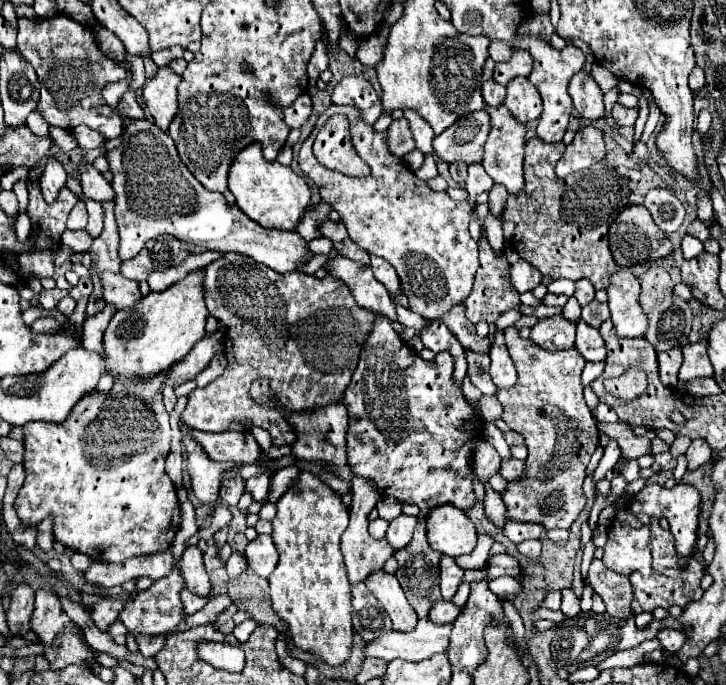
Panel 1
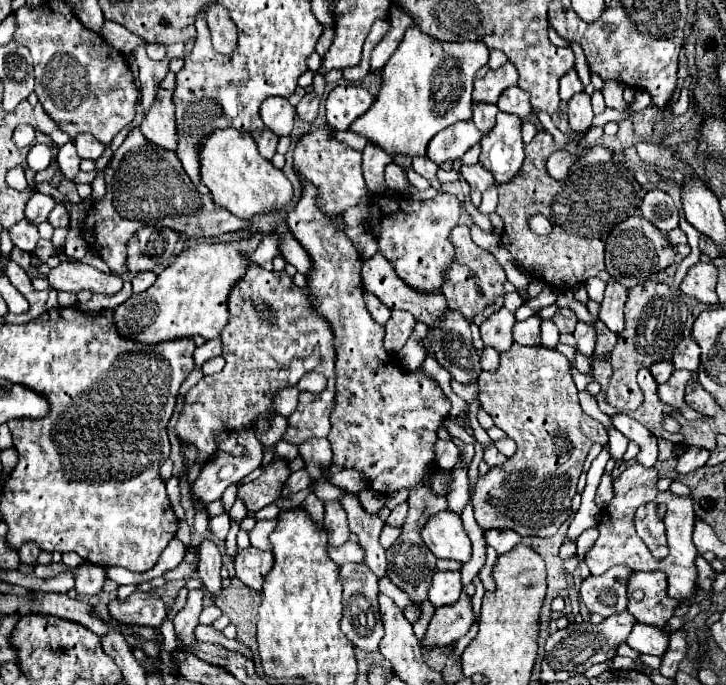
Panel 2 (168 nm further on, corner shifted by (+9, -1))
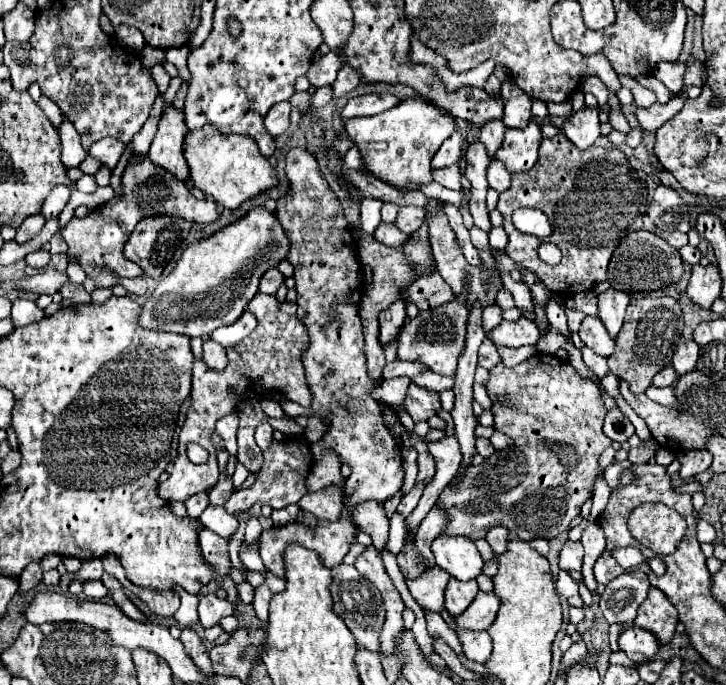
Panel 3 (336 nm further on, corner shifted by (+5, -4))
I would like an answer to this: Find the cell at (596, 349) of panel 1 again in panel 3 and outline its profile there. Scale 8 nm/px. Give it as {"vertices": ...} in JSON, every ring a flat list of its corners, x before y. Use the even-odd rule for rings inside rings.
{"vertices":[[585,317,579,329,581,341,591,347,597,355,609,357,613,353,615,341,609,337,609,333,603,329,603,323,599,317]]}

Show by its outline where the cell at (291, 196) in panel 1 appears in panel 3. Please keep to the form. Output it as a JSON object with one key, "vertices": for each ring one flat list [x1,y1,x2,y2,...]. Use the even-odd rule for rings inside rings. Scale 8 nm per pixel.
{"vertices":[[213,125,189,131,185,137,185,159,193,187,213,197,225,209,237,209,241,203,279,185,271,163,261,155,257,143,247,135,223,135]]}

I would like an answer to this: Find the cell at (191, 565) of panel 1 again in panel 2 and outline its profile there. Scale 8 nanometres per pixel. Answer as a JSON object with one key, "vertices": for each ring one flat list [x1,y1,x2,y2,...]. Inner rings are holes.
{"vertices":[[191,590,185,608,175,616,173,624,175,624,175,632,181,644,185,646,195,646,197,638,195,638,195,626,199,624,199,614,203,608,203,590]]}

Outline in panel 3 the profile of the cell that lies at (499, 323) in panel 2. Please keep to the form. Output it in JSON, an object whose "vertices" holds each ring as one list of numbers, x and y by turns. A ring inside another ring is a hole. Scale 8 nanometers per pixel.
{"vertices":[[497,347,501,361,505,363,505,367,513,367,521,361,525,361,529,355,533,355,537,349,535,347]]}

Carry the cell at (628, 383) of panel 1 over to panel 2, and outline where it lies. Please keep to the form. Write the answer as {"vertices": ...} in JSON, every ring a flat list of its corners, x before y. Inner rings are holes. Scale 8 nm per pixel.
{"vertices":[[645,280,629,290,629,298,625,304,625,330,619,334,617,344,611,352,613,378,607,388,607,402,617,410,629,412,641,406,643,394,635,380,641,368,649,368,653,362,673,358,677,342,683,340,683,328,687,320,687,304,681,300,683,296,677,290,651,280]]}

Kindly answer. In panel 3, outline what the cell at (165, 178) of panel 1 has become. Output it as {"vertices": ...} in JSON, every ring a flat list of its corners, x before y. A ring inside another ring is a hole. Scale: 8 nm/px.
{"vertices":[[139,155,139,159,131,159,129,165,125,167,125,173,121,177,121,193,115,195,109,203,99,205,93,209,89,215,83,219,73,217,69,225,61,231,63,239,69,245,67,255,77,257,81,267,89,277,95,279,97,287,113,287,117,285,115,275,119,277,139,277,143,275,143,269,133,265,129,259,123,255,125,241,129,239,131,231,143,217,157,217,157,215,169,215,169,217,181,217,191,223,207,225,213,221,219,221,221,213,219,207,213,199,195,199,191,195,189,181,179,181,175,175,165,171,163,167,151,163,147,155],[97,267,97,269,93,269],[103,267,111,267,115,271,107,273]]}

